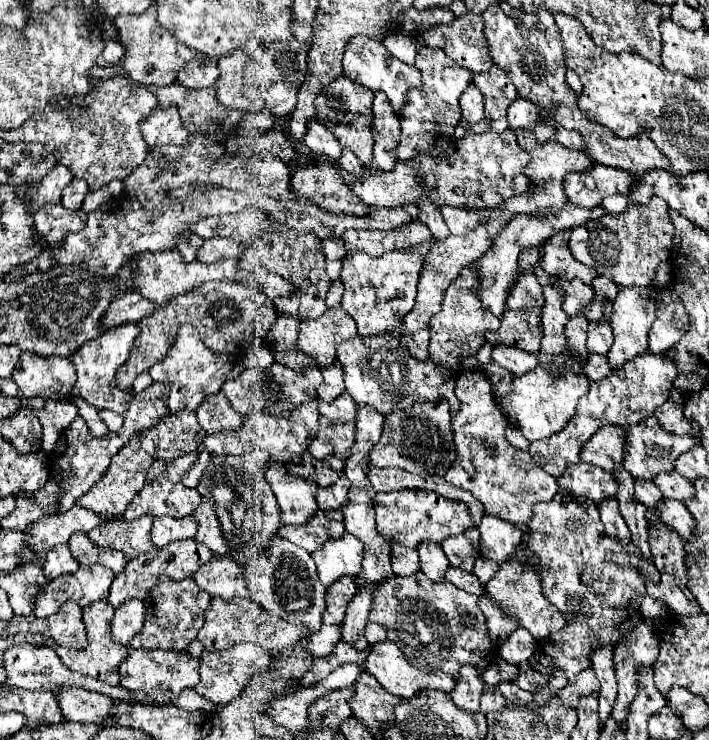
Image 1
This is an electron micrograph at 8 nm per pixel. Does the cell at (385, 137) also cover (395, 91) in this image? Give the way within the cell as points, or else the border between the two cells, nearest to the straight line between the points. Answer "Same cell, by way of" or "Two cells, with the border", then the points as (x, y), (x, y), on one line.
Two cells, with the border (374, 93), (385, 93), (386, 97), (388, 98), (388, 101), (390, 102), (390, 105), (392, 106), (392, 109), (395, 112), (399, 113)

